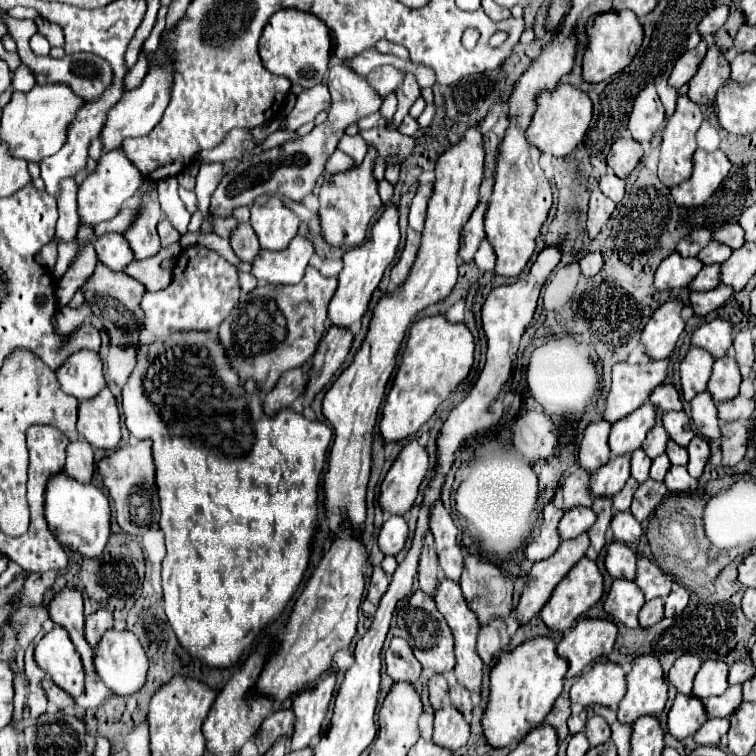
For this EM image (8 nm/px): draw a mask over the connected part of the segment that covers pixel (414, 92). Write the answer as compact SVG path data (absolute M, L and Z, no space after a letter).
M404 73L404 81L400 87L396 87L396 97L398 97L398 111L394 115L394 123L392 123L392 129L398 129L400 125L400 119L404 119L408 115L408 109L412 107L412 103L418 99L420 95L420 87L414 79L412 73Z

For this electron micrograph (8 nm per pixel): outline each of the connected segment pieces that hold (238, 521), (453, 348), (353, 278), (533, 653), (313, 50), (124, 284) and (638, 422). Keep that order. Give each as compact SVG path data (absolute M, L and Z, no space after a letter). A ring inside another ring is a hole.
M178 331L166 337L156 337L152 343L138 347L136 367L122 387L122 409L126 427L136 439L152 439L154 463L156 463L156 487L160 499L160 529L166 535L166 557L162 561L162 589L164 589L164 611L180 641L180 645L192 655L202 659L208 667L230 667L238 663L244 649L252 645L256 635L280 613L298 589L302 575L308 565L310 539L318 517L318 479L324 471L326 453L332 443L332 429L326 423L310 421L294 409L280 409L276 415L266 415L262 409L262 397L252 379L240 381L232 369L226 349L220 345L216 331Z
M442 315L424 317L410 327L402 361L382 407L380 435L384 443L414 435L438 409L438 405L468 375L474 363L474 337L464 323L448 323Z
M388 205L386 211L380 215L380 219L372 225L370 237L360 247L354 247L354 249L344 253L344 269L342 269L342 273L338 277L338 289L336 289L334 299L330 301L330 307L328 307L328 317L330 317L330 321L334 325L352 327L356 321L362 319L362 315L368 309L370 297L372 297L374 289L378 287L386 267L396 257L398 245L400 245L398 207L396 205Z
M550 637L524 641L516 649L502 653L490 671L490 695L482 715L486 743L492 749L502 749L512 741L520 741L528 731L542 725L544 717L550 713L554 701L562 693L566 669L568 663L558 657L556 643Z
M282 9L274 13L260 37L260 59L264 67L300 87L312 87L326 79L330 53L332 37L328 27L318 17L312 17L310 13L296 13L294 9Z
M98 261L94 273L82 283L80 291L84 293L84 299L90 305L92 313L96 317L100 317L102 323L106 325L106 329L110 331L110 343L126 345L126 335L136 333L140 329L140 325L144 323L144 313L140 309L140 297L146 293L146 289L142 283L138 283L130 275L114 273L114 271L106 269L104 263Z
M646 403L640 409L636 409L636 413L630 413L628 417L616 421L616 425L612 425L608 439L610 453L618 457L618 455L630 455L632 451L640 449L648 429L652 429L654 425L654 415L656 409L650 403Z

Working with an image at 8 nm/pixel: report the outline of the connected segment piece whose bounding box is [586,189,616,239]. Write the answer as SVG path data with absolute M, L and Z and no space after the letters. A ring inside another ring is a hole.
M592 191L590 195L590 203L588 203L588 221L586 221L586 229L590 239L594 239L602 227L606 225L606 221L610 219L612 211L616 209L616 205L612 201L608 201L608 197L602 195L602 191Z

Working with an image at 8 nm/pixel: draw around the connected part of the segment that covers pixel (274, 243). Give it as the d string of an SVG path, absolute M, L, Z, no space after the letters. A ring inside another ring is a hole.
M278 195L258 197L250 209L250 223L258 235L260 247L284 251L298 233L298 217L282 205Z

